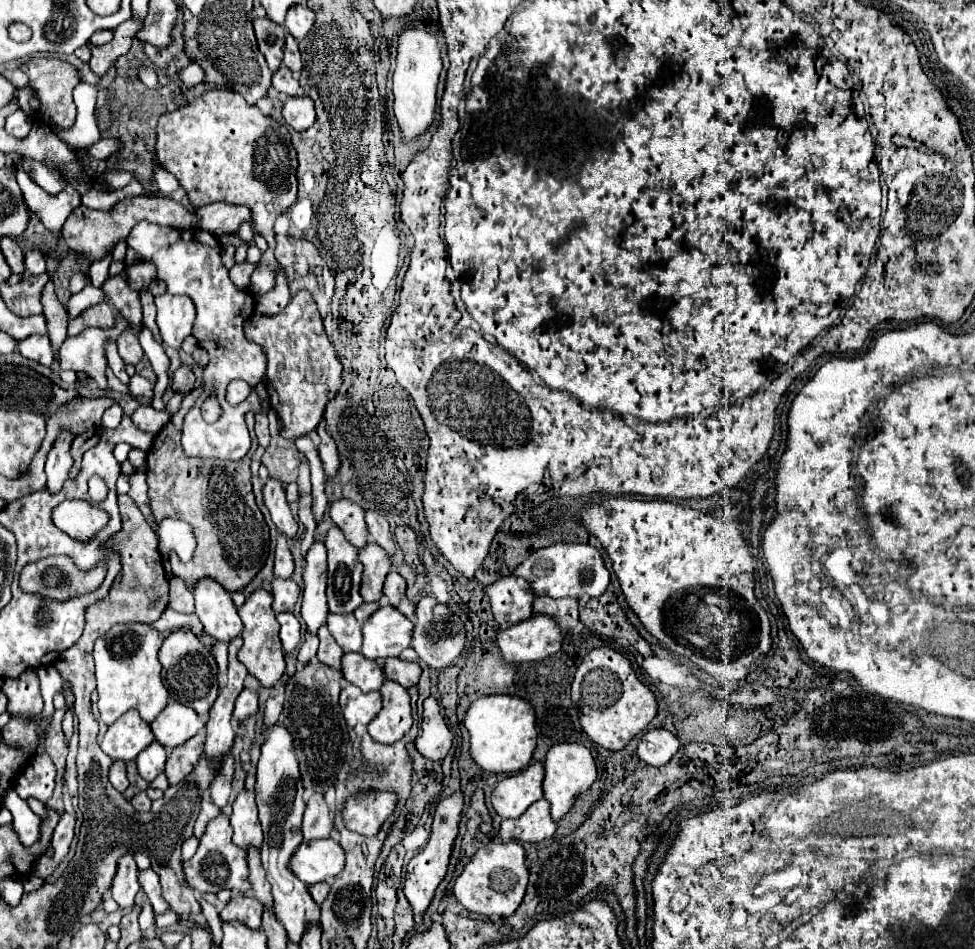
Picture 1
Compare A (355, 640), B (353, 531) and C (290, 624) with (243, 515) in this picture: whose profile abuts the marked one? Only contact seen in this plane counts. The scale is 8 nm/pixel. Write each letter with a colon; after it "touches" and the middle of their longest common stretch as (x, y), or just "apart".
A: apart
B: apart
C: apart

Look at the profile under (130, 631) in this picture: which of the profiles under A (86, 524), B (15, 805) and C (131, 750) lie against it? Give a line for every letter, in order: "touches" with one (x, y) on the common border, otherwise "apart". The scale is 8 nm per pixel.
A: apart
B: apart
C: touches (127, 711)

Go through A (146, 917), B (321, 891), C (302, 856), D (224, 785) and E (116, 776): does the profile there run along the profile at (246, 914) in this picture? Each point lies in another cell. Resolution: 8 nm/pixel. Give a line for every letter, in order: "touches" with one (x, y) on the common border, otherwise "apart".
A: apart
B: apart
C: apart
D: apart
E: apart

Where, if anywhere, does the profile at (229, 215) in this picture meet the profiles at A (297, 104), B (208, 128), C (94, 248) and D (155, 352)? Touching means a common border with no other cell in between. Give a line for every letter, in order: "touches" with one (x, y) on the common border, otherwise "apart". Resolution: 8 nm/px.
A: apart
B: touches (229, 203)
C: touches (196, 218)
D: apart

